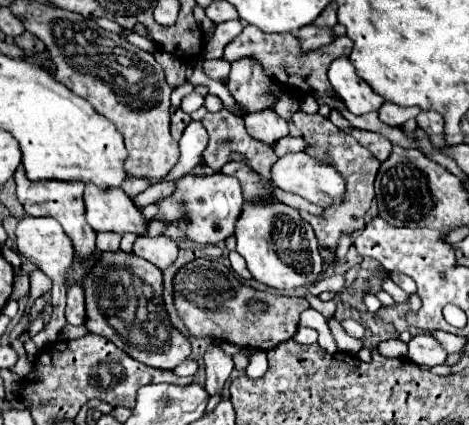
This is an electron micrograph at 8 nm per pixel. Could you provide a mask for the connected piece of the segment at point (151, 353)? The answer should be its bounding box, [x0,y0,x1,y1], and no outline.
[83,253,191,369]

